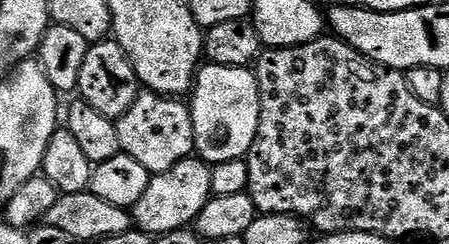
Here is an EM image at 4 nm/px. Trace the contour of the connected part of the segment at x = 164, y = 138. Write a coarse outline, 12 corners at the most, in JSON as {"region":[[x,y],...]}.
{"region":[[140,91],[120,149],[153,174],[195,152],[190,107]]}

